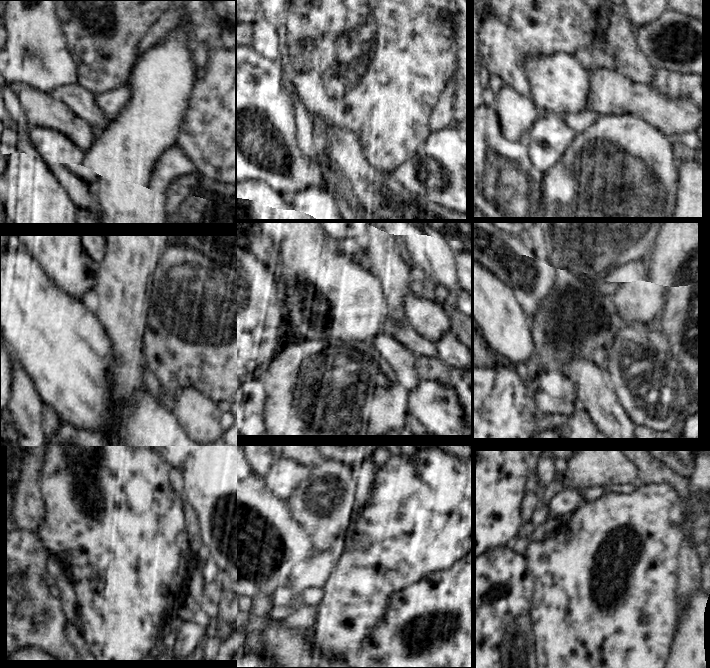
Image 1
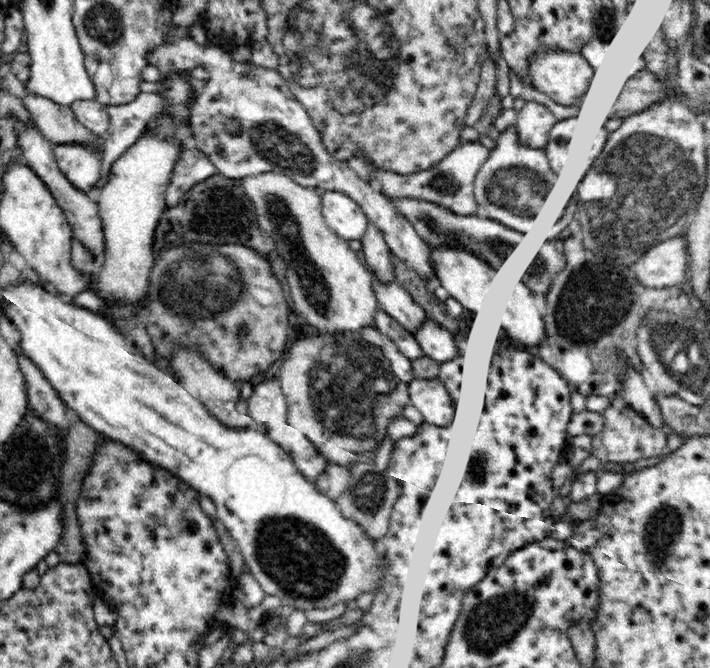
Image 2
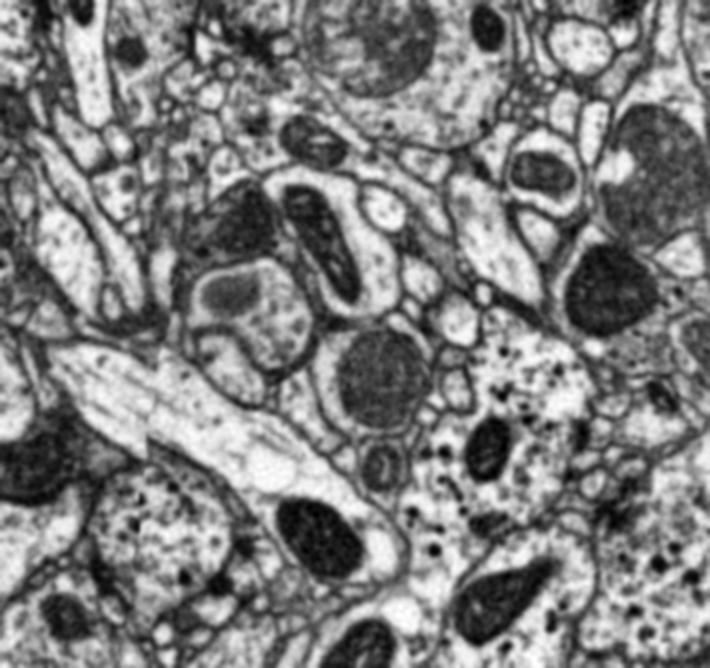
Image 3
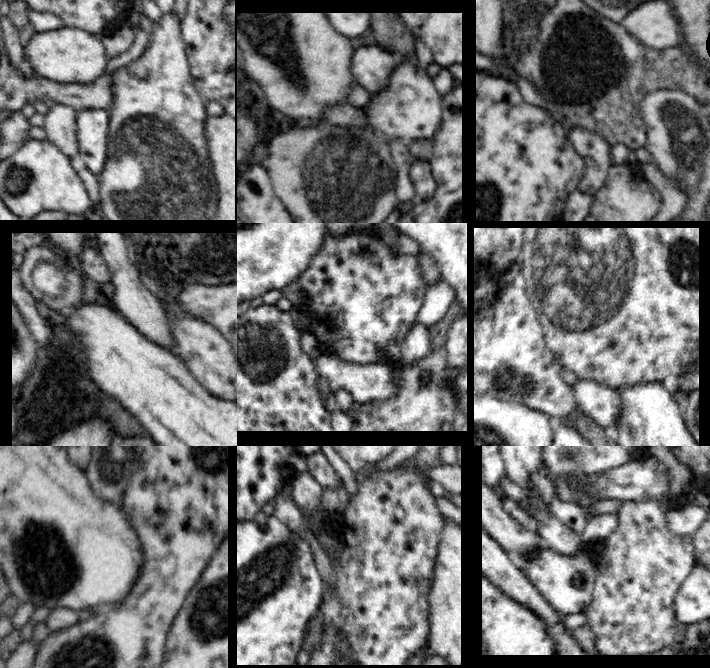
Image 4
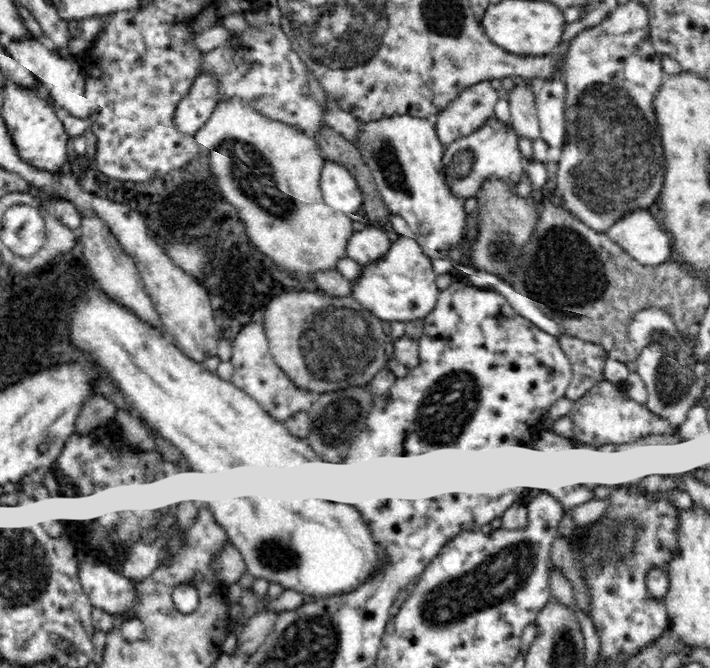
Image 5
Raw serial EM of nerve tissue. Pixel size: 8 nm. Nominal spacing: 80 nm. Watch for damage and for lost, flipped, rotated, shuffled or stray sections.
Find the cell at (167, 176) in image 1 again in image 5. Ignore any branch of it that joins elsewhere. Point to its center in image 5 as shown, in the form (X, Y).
(193, 112)

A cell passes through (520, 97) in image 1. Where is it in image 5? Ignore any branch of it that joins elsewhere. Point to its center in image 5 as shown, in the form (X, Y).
(522, 101)

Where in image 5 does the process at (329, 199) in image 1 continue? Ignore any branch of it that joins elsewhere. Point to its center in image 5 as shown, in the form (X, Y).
(342, 193)

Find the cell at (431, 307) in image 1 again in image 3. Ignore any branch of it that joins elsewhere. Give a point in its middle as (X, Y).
(421, 279)

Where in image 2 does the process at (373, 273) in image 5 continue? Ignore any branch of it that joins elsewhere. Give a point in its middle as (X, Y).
(436, 343)

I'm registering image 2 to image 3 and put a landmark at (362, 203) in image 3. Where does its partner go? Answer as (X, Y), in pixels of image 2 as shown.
(329, 212)

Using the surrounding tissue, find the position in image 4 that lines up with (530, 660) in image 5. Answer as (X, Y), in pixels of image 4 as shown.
(309, 653)

